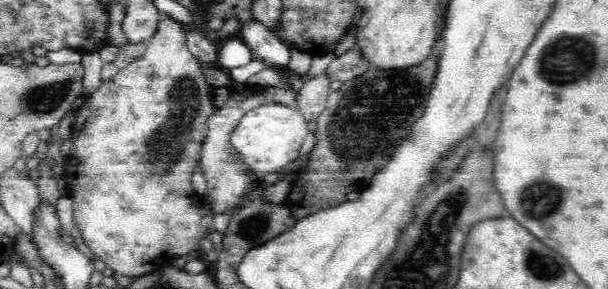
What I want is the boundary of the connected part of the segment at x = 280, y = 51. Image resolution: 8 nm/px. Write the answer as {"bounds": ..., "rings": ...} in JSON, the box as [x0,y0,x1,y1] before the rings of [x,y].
{"bounds":[238,19,289,66],"rings":[[[249,19],[247,24],[241,26],[238,36],[254,52],[256,58],[277,66],[289,66],[289,47],[280,42],[279,38],[257,19]]]}

